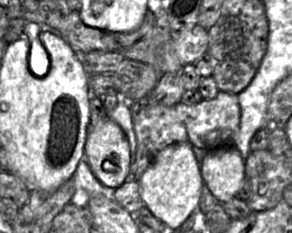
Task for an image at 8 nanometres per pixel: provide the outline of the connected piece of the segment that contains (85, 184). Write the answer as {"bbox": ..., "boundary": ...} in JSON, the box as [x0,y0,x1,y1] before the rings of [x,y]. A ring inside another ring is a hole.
{"bbox":[71,160,115,205],"boundary":[[[82,160],[72,177],[75,184],[75,195],[71,203],[86,205],[90,197],[104,196],[113,198],[115,188],[103,185],[93,174],[86,160]]]}

